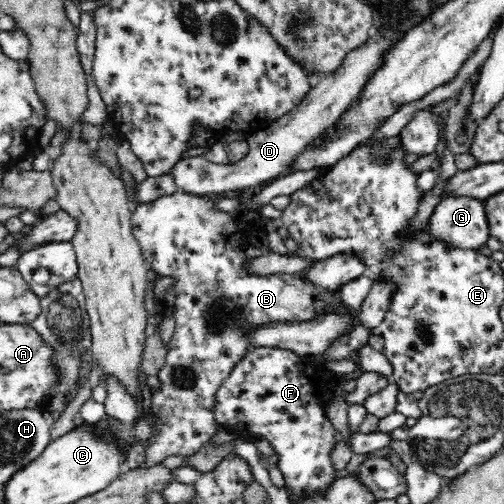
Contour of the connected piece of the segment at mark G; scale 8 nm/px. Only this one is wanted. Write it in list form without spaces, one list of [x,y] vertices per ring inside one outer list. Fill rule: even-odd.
[[[444,195],[429,218],[428,233],[450,245],[478,249],[491,236],[484,200]]]

